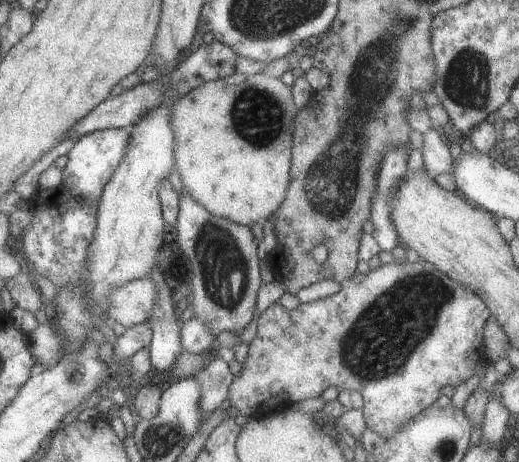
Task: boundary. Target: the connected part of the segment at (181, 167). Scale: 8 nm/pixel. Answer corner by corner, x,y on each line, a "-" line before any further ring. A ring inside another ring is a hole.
245,73
207,83
191,91
175,107
178,173
185,190
203,207
239,225
254,226
277,214
285,204
293,179
296,122
300,115
293,89
282,78
267,73

